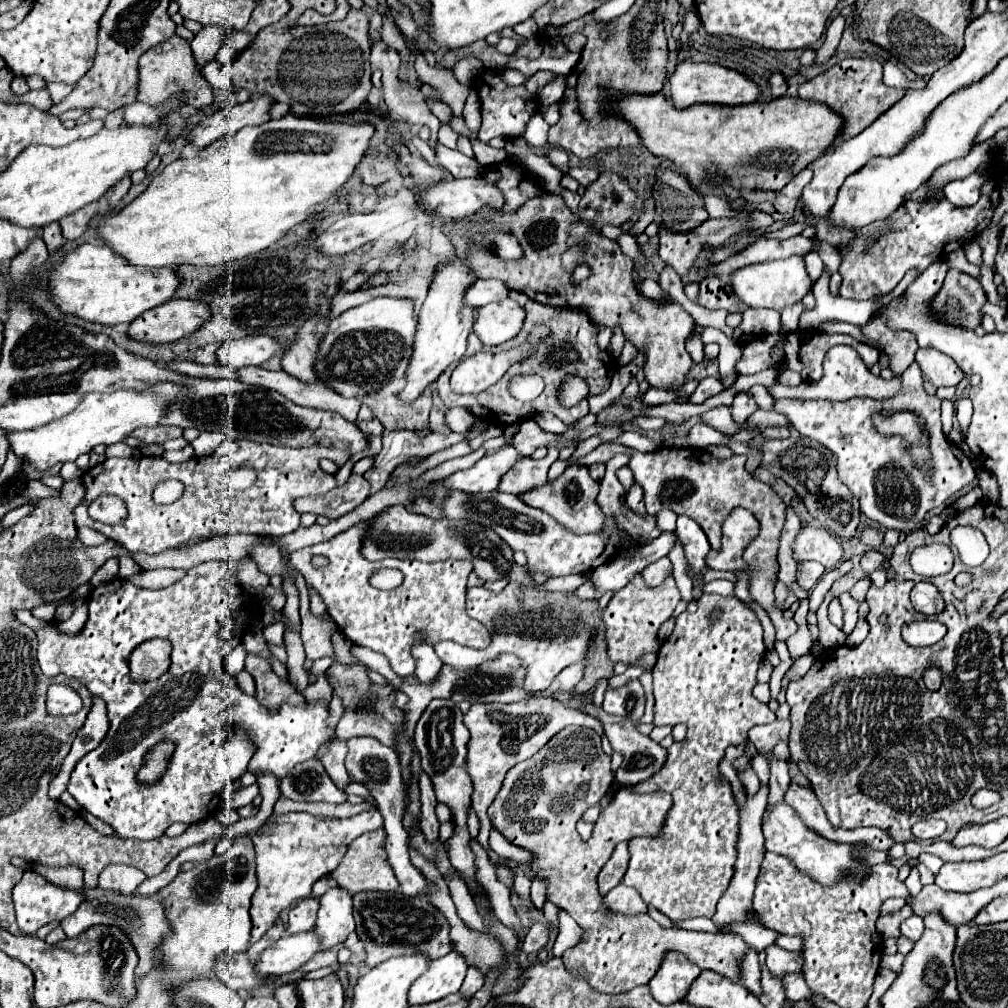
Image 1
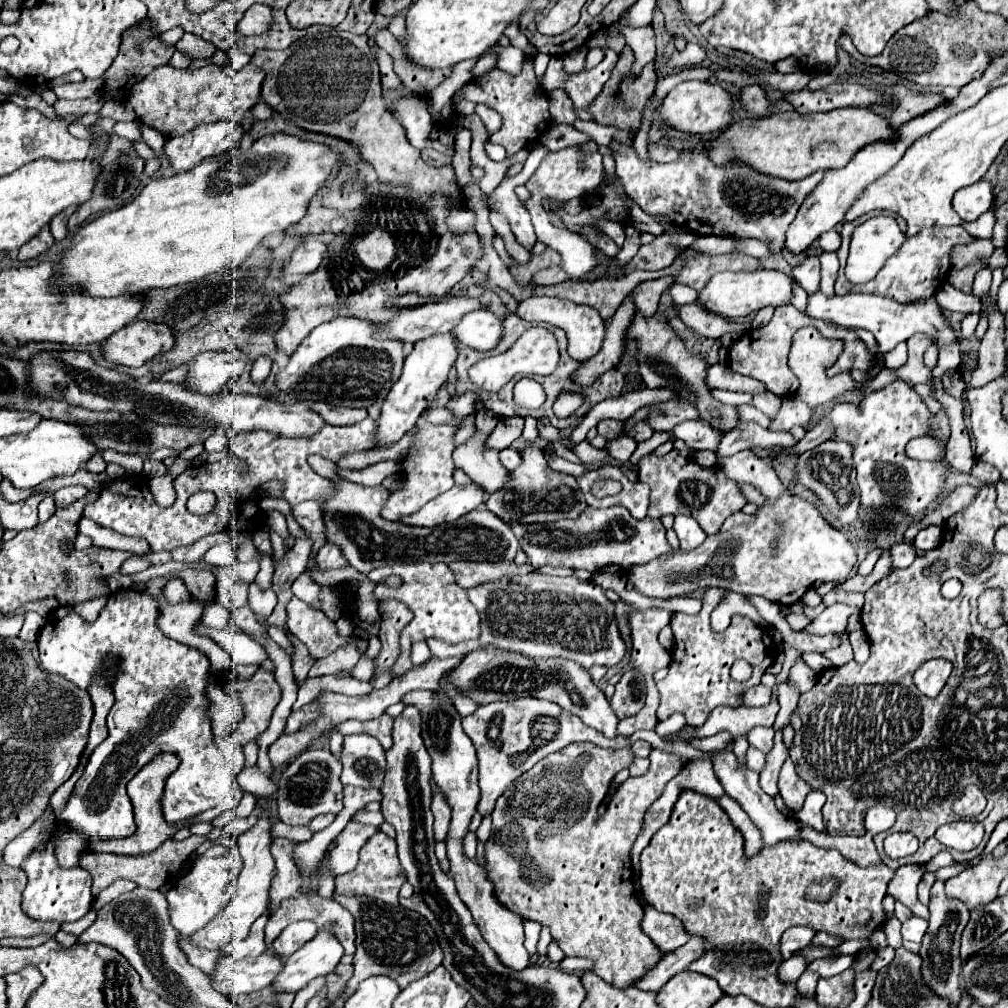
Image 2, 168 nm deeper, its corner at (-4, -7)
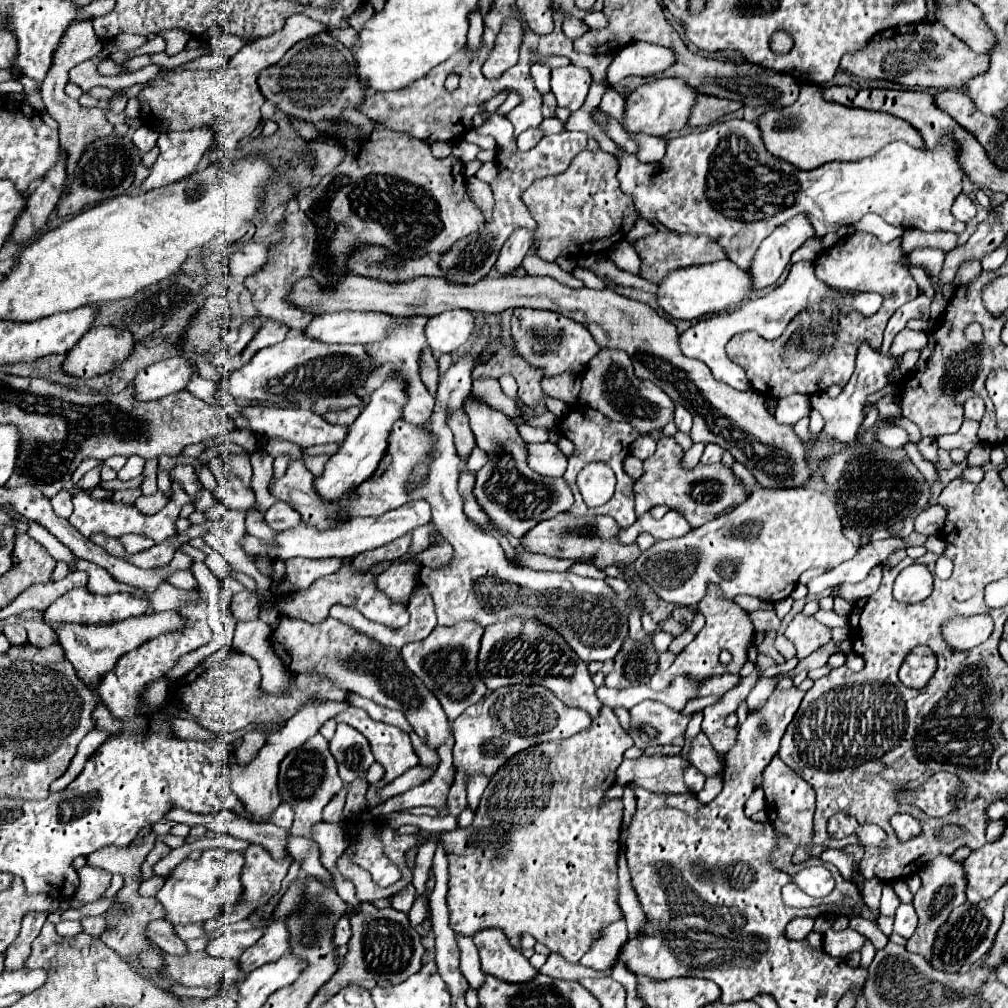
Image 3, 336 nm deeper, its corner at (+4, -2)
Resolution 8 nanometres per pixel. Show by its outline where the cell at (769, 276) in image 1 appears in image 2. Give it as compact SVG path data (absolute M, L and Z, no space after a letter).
M765 269L751 271L751 273L721 271L721 273L715 273L707 281L707 285L697 293L695 303L701 305L705 311L711 311L725 319L737 319L737 317L745 317L753 311L759 311L767 305L773 305L773 307L787 305L791 301L791 285L793 285L793 279L779 271L765 271Z

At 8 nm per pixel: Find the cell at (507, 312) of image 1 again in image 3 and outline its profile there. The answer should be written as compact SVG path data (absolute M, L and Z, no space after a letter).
M447 310L429 318L425 338L433 352L453 352L469 340L475 328L475 316L469 310Z

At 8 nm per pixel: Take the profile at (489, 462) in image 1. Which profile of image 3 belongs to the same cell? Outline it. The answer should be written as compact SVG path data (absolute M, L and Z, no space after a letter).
M417 500L417 502L407 502L395 510L389 510L377 518L351 518L345 524L331 528L331 530L325 530L325 532L319 532L317 528L307 528L305 524L299 524L291 530L283 530L277 536L277 548L271 548L265 542L259 542L257 538L253 538L249 534L241 540L241 546L247 554L253 554L255 558L259 554L269 554L271 558L283 558L283 560L293 558L293 556L301 556L301 558L333 558L333 556L347 558L347 556L361 554L365 550L379 548L387 542L393 542L393 540L413 532L417 526L425 526L425 524L431 524L431 506L427 500Z

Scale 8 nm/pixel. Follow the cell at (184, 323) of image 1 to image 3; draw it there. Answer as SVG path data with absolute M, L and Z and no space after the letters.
M95 326L69 350L63 370L83 378L105 374L111 368L123 364L131 356L133 346L135 338L129 330L119 330L115 326Z

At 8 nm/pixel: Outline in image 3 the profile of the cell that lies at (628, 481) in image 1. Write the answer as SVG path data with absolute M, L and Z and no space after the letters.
M521 424L521 426L519 426L519 432L523 434L523 440L527 443L543 443L549 440L549 431L545 428Z

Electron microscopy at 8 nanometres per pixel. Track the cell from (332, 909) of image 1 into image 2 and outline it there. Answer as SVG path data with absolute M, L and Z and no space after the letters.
M319 931L315 939L305 943L299 951L295 951L283 965L283 971L271 983L273 991L297 993L311 979L329 975L339 959L343 957L343 947L329 931Z

